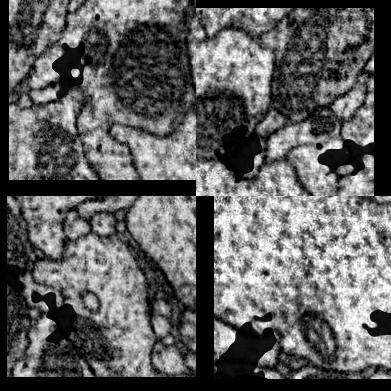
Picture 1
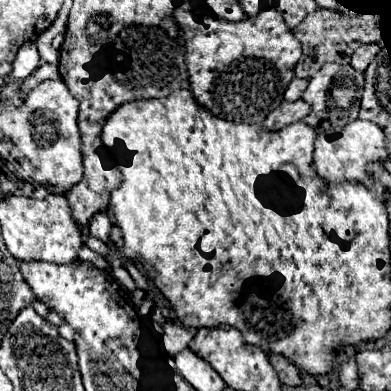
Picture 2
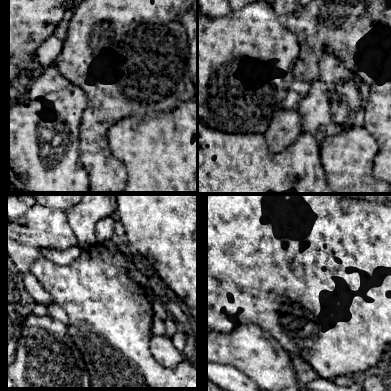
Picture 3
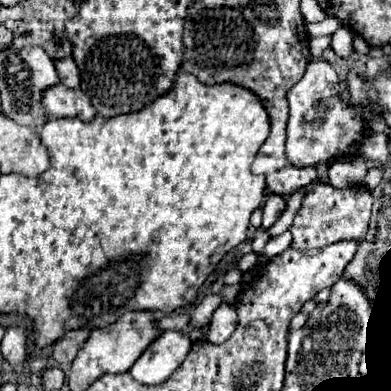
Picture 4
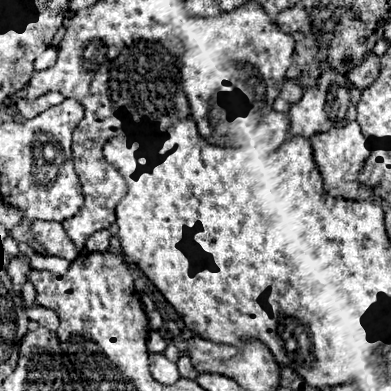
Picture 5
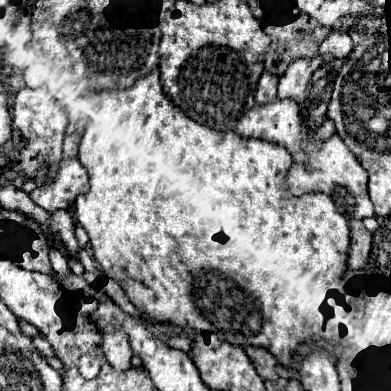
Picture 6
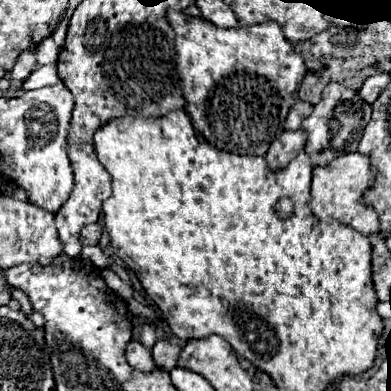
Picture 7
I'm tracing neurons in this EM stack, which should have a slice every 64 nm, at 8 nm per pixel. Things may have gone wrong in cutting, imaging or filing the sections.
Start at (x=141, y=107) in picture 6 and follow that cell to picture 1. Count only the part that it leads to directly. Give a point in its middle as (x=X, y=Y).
(x=266, y=243)

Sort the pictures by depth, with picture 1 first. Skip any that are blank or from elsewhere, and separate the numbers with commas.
1, 5, 3, 7, 2, 4, 6

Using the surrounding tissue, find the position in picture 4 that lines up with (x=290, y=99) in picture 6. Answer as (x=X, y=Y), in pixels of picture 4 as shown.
(x=41, y=79)

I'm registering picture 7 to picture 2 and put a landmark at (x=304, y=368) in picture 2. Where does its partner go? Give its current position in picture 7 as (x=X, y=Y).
(x=288, y=384)

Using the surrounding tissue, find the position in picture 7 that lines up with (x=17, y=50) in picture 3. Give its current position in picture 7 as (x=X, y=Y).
(x=16, y=53)

